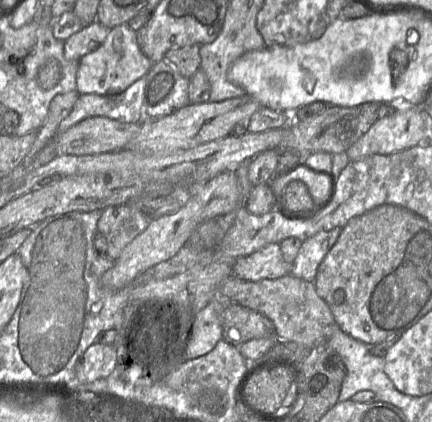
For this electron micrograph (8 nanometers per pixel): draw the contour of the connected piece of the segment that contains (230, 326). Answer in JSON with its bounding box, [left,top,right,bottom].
[222,303,276,347]

